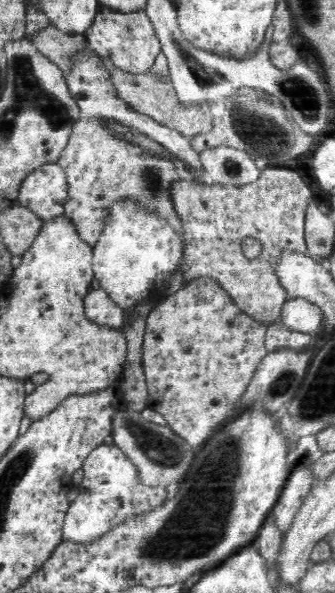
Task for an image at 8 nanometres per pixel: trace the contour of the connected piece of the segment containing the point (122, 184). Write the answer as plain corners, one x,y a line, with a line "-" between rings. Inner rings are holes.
86,119
73,126
69,141
56,163
64,169
67,178
63,213
75,224
82,240
91,247
96,244
102,230
106,208
122,196
139,200
150,212
166,216
165,220
170,221
181,233
182,221
178,218
168,193
172,180
176,180
181,173
174,163
124,142
104,131
100,122

